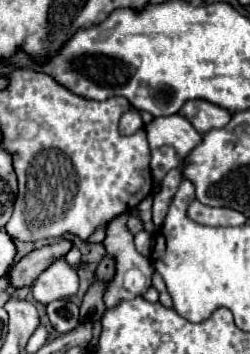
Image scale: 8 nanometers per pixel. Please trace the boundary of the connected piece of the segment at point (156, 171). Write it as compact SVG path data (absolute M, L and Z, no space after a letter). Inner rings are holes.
M179 113L153 117L153 121L145 125L145 133L151 147L151 171L155 183L161 183L169 169L181 167L187 153L201 141L195 127Z

